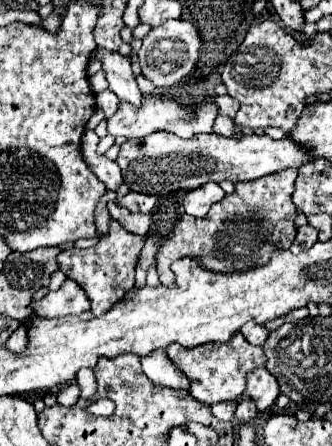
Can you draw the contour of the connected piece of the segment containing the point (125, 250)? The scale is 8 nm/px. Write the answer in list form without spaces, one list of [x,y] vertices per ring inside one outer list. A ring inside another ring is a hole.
[[[115,219],[109,221],[109,233],[101,235],[99,243],[91,249],[63,249],[57,257],[59,269],[73,281],[81,285],[81,289],[91,299],[91,313],[103,315],[107,313],[133,285],[135,285],[135,265],[139,259],[139,253],[143,249],[145,239],[139,235],[133,235],[125,231]]]

